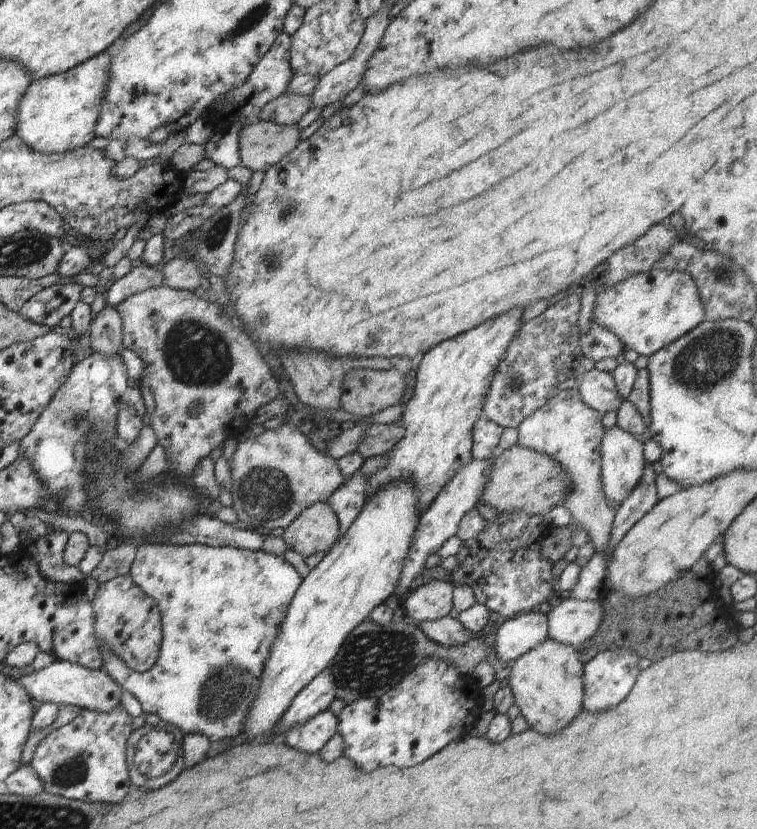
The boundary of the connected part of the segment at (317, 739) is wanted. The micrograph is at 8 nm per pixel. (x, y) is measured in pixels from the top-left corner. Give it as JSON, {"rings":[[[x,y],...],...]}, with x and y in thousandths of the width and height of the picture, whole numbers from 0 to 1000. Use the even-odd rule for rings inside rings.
{"rings":[[[436,858],[423,859],[412,869],[402,873],[391,873],[383,881],[378,881],[375,896],[387,905],[402,910],[421,908],[445,884],[446,869]]]}

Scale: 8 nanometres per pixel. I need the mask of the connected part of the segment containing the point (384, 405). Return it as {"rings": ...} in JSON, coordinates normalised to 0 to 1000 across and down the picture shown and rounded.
{"rings":[[[460,444],[452,458],[450,492],[478,507],[530,486],[534,468],[534,452],[523,444]]]}

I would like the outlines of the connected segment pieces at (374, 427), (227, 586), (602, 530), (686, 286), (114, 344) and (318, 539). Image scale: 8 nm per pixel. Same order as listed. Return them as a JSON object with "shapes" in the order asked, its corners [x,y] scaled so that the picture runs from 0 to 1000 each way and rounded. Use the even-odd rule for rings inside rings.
{"shapes":[[[[520,510],[513,513],[491,511],[485,514],[478,533],[470,543],[483,556],[487,552],[509,549],[515,545],[526,531],[534,528],[534,514]]],[[[188,655],[181,656],[180,669],[174,684],[170,689],[170,695],[174,701],[193,719],[198,719],[203,724],[203,729],[211,736],[211,745],[214,753],[214,776],[211,777],[211,785],[206,801],[194,811],[185,812],[168,806],[168,803],[149,793],[143,782],[131,782],[135,796],[137,796],[136,808],[162,831],[169,834],[186,849],[190,861],[205,861],[214,870],[230,873],[242,887],[251,885],[251,883],[262,883],[269,885],[279,896],[291,895],[291,893],[301,893],[301,890],[312,890],[320,884],[322,878],[322,869],[325,861],[330,856],[330,849],[341,835],[343,828],[343,815],[351,796],[357,793],[357,779],[365,770],[365,765],[370,762],[370,755],[375,750],[375,743],[380,737],[380,731],[388,717],[394,713],[396,704],[400,702],[400,696],[394,692],[388,683],[383,683],[373,671],[363,671],[355,668],[346,662],[343,665],[333,665],[329,662],[314,662],[308,660],[277,660],[273,657],[254,656],[254,657],[215,657],[206,655]]],[[[749,469],[732,478],[713,495],[687,509],[683,537],[734,555],[753,581],[745,603],[740,606],[756,622],[756,631],[764,632],[785,654],[786,666],[803,661],[806,639],[812,625],[812,615],[803,613],[795,585],[794,556],[798,514],[793,497],[771,487],[762,469]]],[[[864,322],[811,345],[798,345],[794,352],[787,353],[781,384],[795,396],[806,398],[822,419],[853,432],[931,387],[930,370],[917,338],[904,328]]],[[[141,367],[124,373],[119,393],[119,417],[135,429],[160,429],[162,422],[162,396],[156,376]]],[[[420,607],[404,613],[374,642],[369,643],[378,659],[399,672],[410,672],[419,666],[435,666],[448,651],[449,634],[444,620],[432,607]]]]}

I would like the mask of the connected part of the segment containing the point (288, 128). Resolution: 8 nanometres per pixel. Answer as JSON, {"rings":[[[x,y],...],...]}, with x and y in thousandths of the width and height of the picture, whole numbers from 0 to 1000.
{"rings":[[[341,145],[317,157],[317,194],[333,206],[351,206],[394,177],[398,157],[391,150],[370,151]]]}

